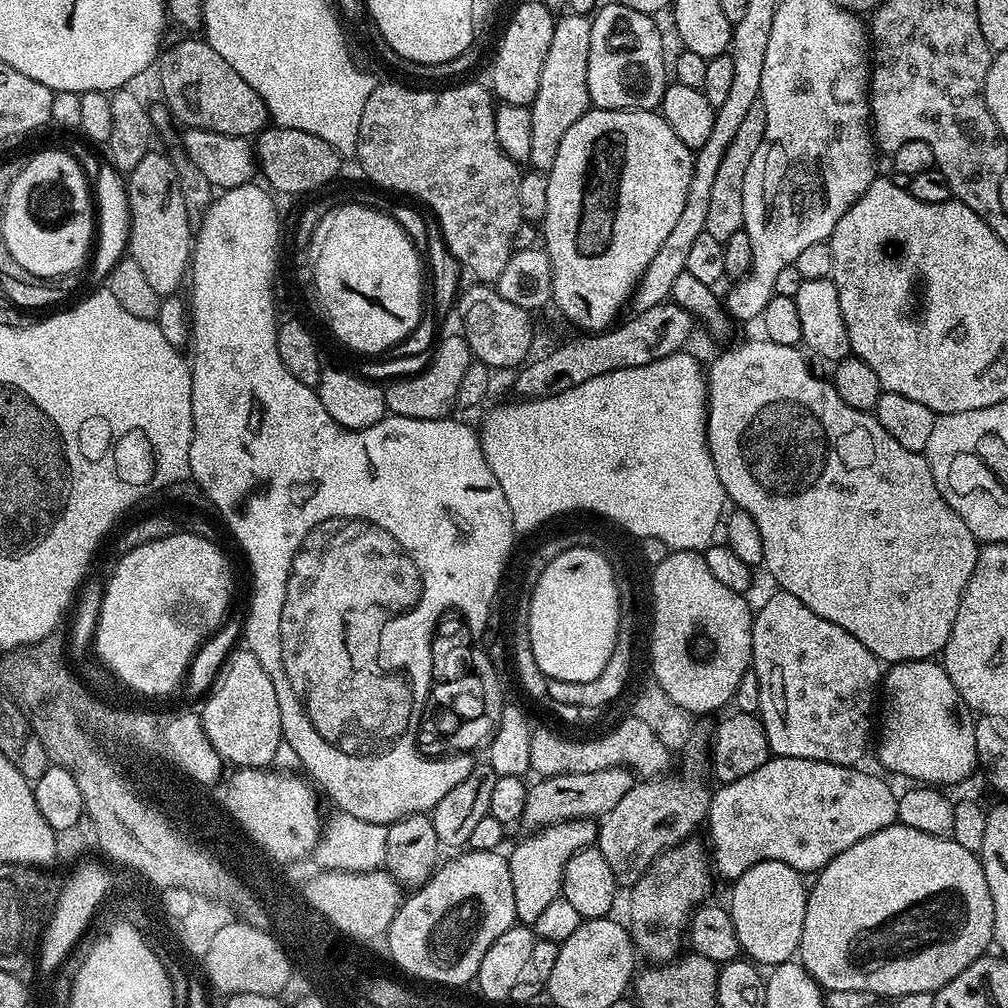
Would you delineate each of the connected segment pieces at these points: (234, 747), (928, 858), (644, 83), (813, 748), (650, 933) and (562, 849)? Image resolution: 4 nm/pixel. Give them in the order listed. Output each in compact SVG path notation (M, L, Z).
M240 646L224 660L224 665L216 672L216 681L204 700L204 709L198 715L206 730L206 738L210 738L210 746L218 750L218 754L229 765L236 768L267 768L275 761L276 751L284 738L282 730L282 714L278 710L278 694L274 694L274 682L270 682L270 674L262 670L262 662L254 658L254 654L246 646Z
M897 822L891 824L889 828L878 830L878 834L870 834L870 838L862 838L862 842L854 842L854 846L850 846L850 850L842 850L842 854L838 854L825 868L820 869L815 880L816 885L811 885L808 901L806 902L806 918L802 922L802 938L800 939L800 947L798 949L798 960L799 963L804 965L804 969L815 978L816 983L820 985L821 989L827 990L828 992L833 992L834 990L866 990L878 998L889 998L888 996L892 996L891 998L899 998L906 994L922 994L923 992L935 994L939 992L942 986L946 986L951 980L958 978L958 974L962 974L962 970L966 970L966 966L970 966L970 962L974 962L978 957L985 955L993 943L994 898L990 898L990 886L986 886L986 874L980 865L980 857L976 852L971 852L967 848L960 846L953 838L935 836L934 834L922 834L922 830L914 830L910 826Z
M618 2L597 7L591 21L590 62L586 66L591 107L619 112L659 109L664 101L666 60L664 64L664 40L657 21Z
M773 591L773 596L765 602L761 608L755 609L752 618L752 663L751 671L756 672L756 680L760 683L760 709L758 715L762 726L766 730L766 740L768 750L772 756L785 756L786 758L806 758L807 760L817 760L818 762L830 762L831 764L846 764L856 766L861 763L860 759L864 756L864 751L868 748L868 735L873 735L874 724L872 728L872 707L878 704L878 689L882 684L882 662L854 634L846 634L842 626L834 626L834 622L826 622L810 606L803 604L794 594L789 592Z
M689 838L667 848L648 868L648 872L639 882L631 885L632 901L629 902L626 927L632 933L632 942L636 945L641 957L649 956L652 962L671 962L681 955L686 944L686 929L693 912L709 899L714 881L714 869L710 863L705 845L699 844L696 838Z
M592 820L550 824L547 828L528 834L521 844L513 846L512 853L507 853L510 882L514 882L514 910L516 919L521 925L535 925L538 914L542 914L542 910L546 910L550 902L561 899L560 887L566 862L578 850L593 847L597 831L597 825Z

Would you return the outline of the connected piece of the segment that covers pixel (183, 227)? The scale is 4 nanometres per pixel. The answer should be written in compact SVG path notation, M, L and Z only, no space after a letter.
M150 150L134 166L132 172L127 173L127 191L129 200L129 234L127 251L130 259L138 262L142 274L150 281L150 286L163 298L181 291L180 283L185 283L190 272L190 261L194 247L194 229L186 218L186 202L182 202L182 190L178 186L176 168L171 159L156 150Z

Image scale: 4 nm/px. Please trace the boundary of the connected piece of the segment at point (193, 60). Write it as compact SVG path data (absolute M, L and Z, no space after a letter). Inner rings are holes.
M184 38L188 40L180 40L177 44L172 44L163 49L158 57L158 69L160 68L160 92L164 95L163 103L166 105L171 119L173 121L181 120L184 128L201 128L202 130L214 130L218 134L230 134L231 136L255 137L257 134L269 127L270 117L266 106L262 102L262 98L258 98L258 94L254 90L254 86L250 86L242 77L238 75L238 70L234 70L234 66L230 66L230 62L226 62L226 58L222 58L222 54L218 54L209 46L207 40L203 38Z

